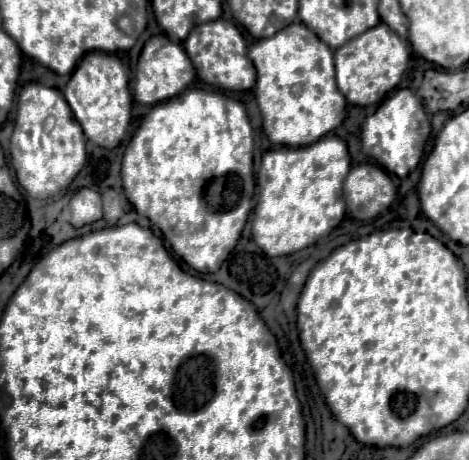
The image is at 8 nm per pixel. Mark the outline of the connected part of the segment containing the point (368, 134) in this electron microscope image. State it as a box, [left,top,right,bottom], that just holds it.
[362,88,431,178]

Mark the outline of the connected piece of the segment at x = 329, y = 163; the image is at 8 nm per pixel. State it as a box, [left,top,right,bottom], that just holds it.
[252,133,350,256]

